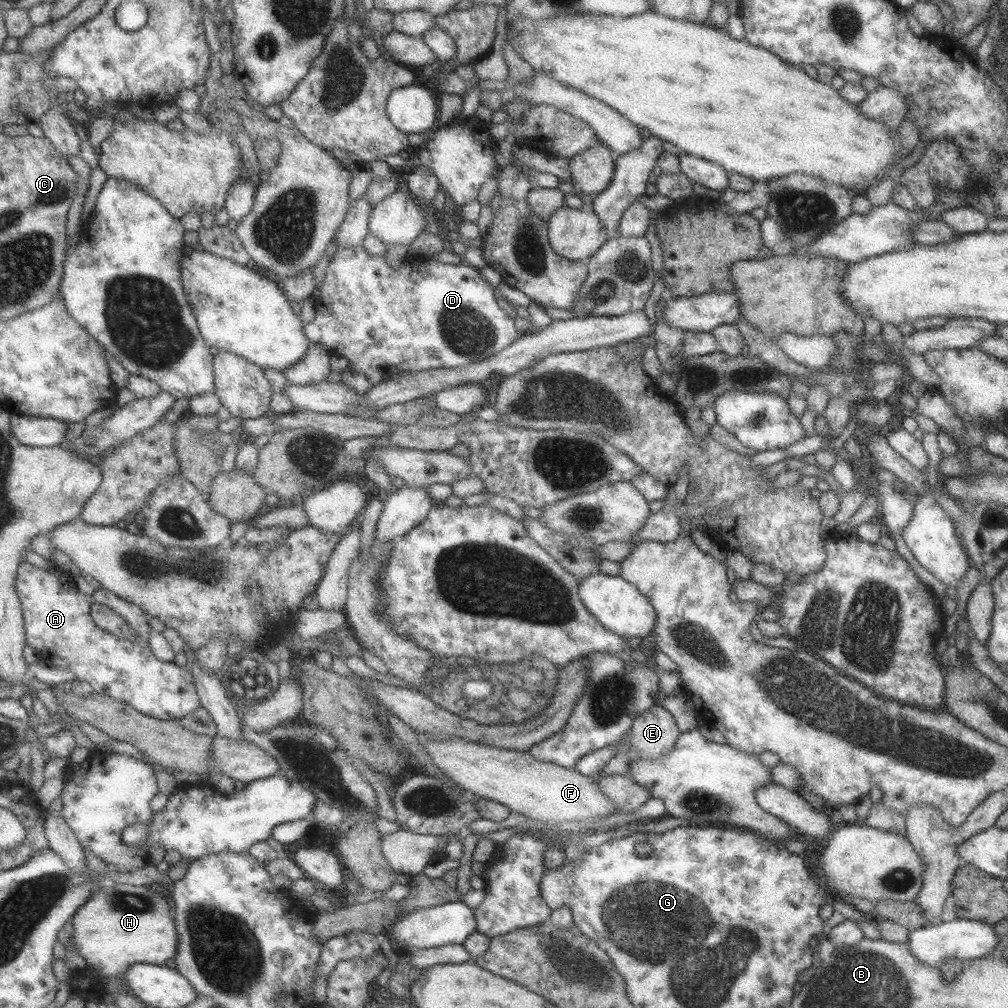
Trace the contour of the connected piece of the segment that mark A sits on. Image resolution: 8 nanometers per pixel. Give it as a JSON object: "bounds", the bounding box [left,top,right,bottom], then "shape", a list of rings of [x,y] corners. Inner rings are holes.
{"bounds":[16,560,201,720],"shape":[[[24,560],[18,570],[16,589],[24,604],[24,619],[26,622],[27,645],[37,653],[38,659],[43,660],[48,666],[61,666],[68,668],[75,674],[75,678],[85,680],[91,684],[98,693],[112,696],[119,701],[134,706],[139,712],[161,720],[181,720],[186,714],[201,708],[200,694],[196,685],[195,675],[190,668],[178,666],[174,662],[159,660],[152,651],[150,636],[152,633],[151,618],[146,612],[133,602],[119,598],[118,594],[110,590],[99,588],[91,595],[79,592],[77,581],[70,573],[60,573],[51,569],[42,569],[33,563]],[[93,604],[105,604],[123,617],[135,630],[135,639],[123,639],[103,630],[91,618]]]}

